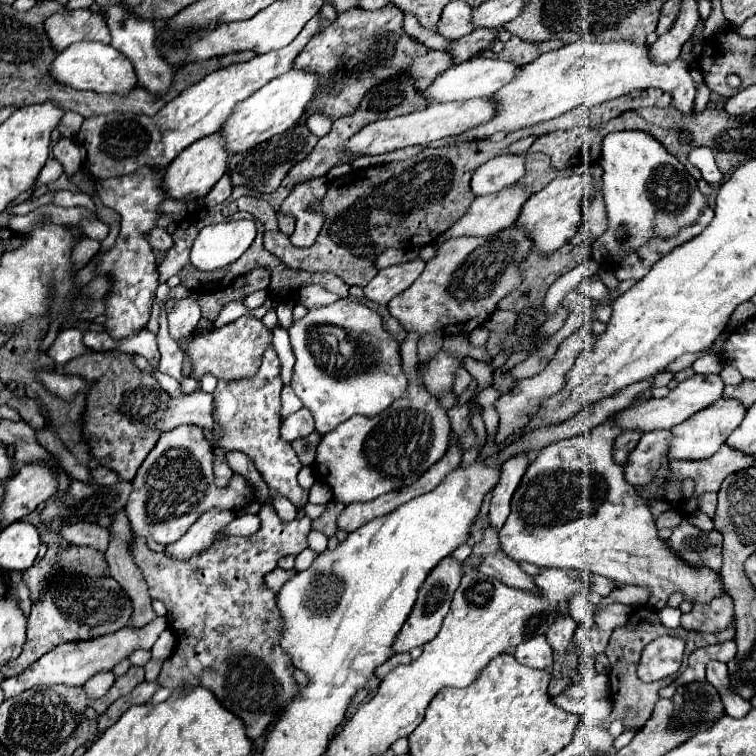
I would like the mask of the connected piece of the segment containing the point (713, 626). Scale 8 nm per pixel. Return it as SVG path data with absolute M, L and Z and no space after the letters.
M730 594L714 598L710 604L696 602L688 614L682 614L680 628L698 632L720 632L730 626L734 617L734 604Z

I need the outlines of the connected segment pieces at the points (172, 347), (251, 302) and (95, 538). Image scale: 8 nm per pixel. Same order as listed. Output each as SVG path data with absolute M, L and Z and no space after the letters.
M165 303L160 306L159 330L156 339L161 354L160 368L158 369L180 382L184 378L182 374L183 354L169 334Z
M260 290L260 292L250 294L248 298L244 298L244 306L250 308L250 310L254 310L254 308L262 306L266 302L266 298L268 298L268 290Z
M96 522L62 524L60 536L74 546L92 546L100 552L106 552L108 542L110 542L110 530L102 528Z

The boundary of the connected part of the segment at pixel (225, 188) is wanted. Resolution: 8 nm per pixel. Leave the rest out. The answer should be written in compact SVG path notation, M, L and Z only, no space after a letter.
M226 172L226 174L220 178L220 182L216 182L216 184L214 184L214 188L204 196L204 202L206 202L206 206L208 206L208 208L218 206L218 204L222 204L222 202L230 196L230 192L232 192L230 172Z

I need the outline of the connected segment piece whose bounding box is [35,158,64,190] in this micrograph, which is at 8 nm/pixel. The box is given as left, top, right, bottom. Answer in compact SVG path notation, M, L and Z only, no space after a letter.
M49 158L35 182L35 190L46 183L54 182L64 172L62 165L55 159Z

